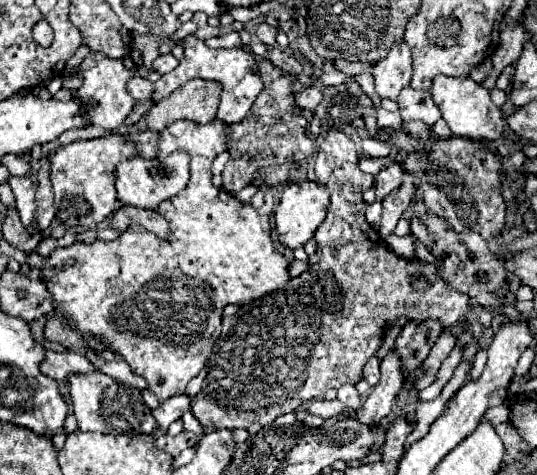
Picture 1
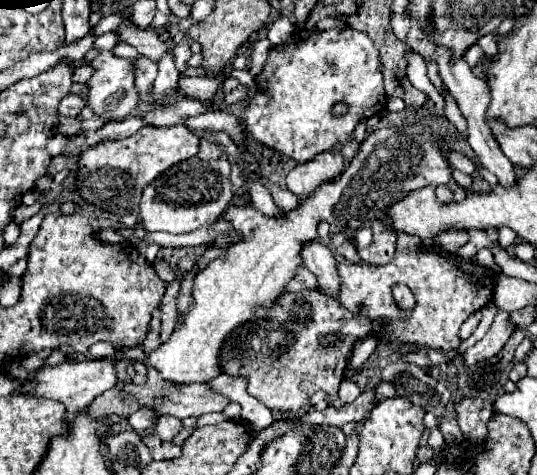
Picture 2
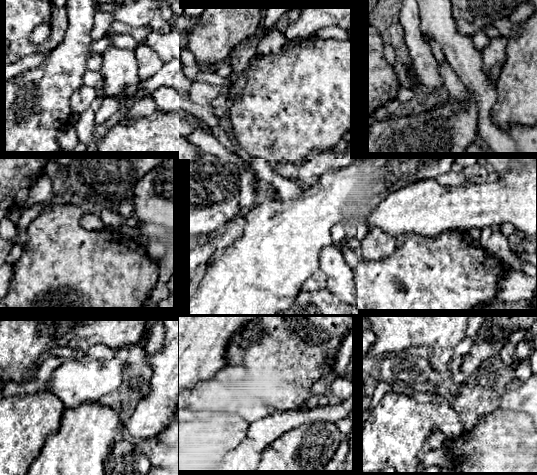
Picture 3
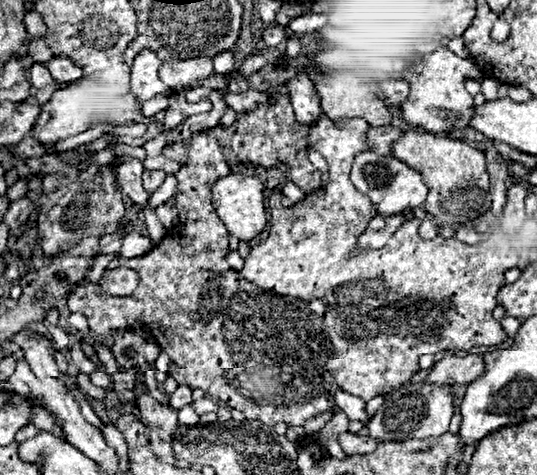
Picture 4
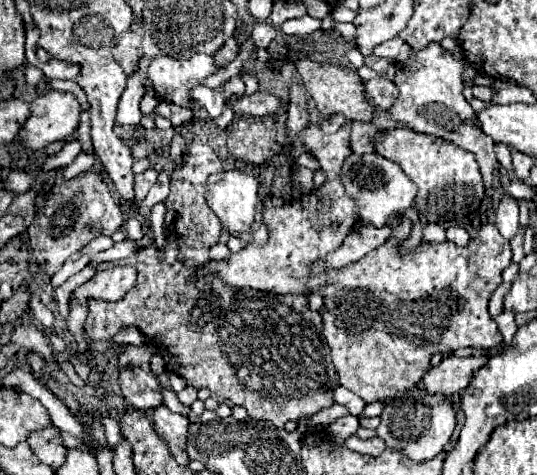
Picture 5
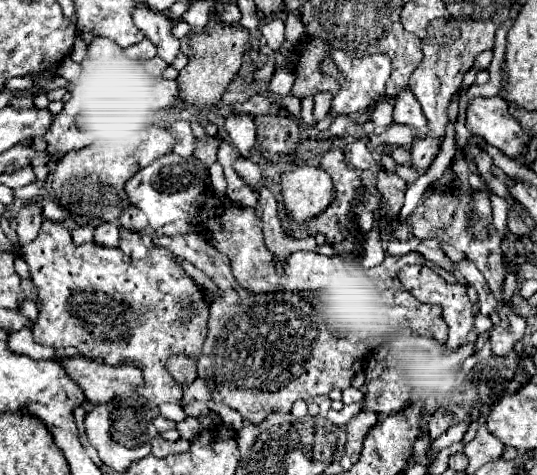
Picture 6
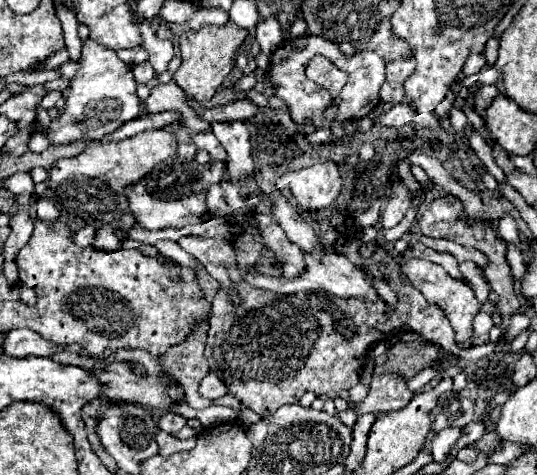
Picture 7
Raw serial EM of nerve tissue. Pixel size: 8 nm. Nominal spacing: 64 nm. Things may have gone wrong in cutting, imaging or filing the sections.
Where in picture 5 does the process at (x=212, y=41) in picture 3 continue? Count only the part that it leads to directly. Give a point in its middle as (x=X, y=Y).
(x=335, y=90)

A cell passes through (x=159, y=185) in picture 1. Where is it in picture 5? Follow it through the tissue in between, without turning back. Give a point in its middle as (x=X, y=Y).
(x=379, y=188)

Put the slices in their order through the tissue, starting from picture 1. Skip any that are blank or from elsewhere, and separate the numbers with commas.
1, 4, 5, 6, 7, 2, 3

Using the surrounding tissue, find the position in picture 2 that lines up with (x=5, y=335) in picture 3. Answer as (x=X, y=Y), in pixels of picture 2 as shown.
(x=7, y=331)

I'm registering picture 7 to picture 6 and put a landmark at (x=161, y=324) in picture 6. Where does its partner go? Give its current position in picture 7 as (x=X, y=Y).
(x=168, y=321)

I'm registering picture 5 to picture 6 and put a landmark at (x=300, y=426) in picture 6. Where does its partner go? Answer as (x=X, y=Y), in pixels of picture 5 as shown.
(x=236, y=426)

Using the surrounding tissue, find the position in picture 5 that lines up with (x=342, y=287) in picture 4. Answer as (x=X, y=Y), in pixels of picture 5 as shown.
(x=335, y=287)

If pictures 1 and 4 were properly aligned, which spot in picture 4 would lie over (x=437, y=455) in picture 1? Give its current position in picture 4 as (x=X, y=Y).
(x=92, y=455)

